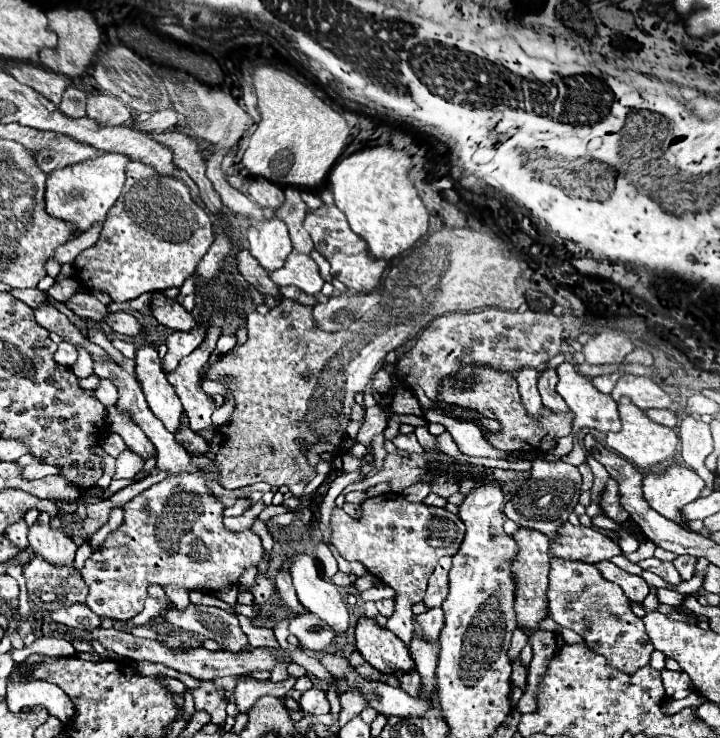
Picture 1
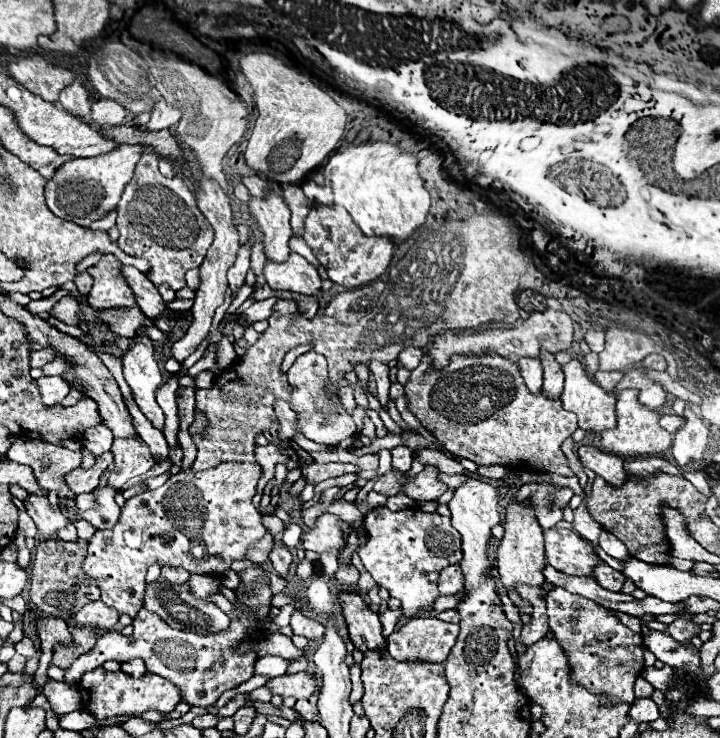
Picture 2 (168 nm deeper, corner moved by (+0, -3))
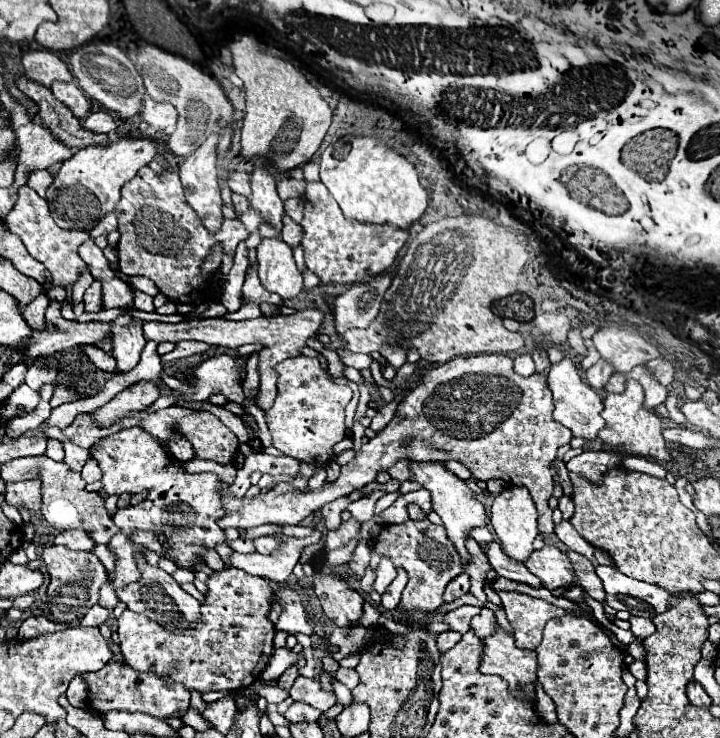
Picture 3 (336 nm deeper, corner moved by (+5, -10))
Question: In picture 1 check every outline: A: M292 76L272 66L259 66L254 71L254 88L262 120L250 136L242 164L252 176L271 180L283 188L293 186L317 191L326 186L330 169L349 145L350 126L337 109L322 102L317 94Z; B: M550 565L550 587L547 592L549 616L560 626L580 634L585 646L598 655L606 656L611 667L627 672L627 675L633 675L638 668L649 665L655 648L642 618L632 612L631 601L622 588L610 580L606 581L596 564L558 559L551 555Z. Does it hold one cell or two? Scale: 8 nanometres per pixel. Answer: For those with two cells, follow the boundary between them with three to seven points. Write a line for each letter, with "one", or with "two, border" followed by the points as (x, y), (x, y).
A: one
B: one

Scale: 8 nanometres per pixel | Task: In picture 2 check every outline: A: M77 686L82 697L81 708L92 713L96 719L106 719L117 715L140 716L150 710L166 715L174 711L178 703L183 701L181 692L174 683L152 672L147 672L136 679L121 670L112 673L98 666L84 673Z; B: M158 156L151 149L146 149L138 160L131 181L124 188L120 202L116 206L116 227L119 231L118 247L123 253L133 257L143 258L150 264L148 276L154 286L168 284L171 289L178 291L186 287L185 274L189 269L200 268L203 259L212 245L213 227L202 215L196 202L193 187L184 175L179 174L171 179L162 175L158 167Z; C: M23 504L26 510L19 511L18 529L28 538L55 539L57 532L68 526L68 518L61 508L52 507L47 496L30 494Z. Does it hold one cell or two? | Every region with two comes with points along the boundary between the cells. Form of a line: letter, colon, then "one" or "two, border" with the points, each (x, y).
A: one
B: one
C: two, border (25, 510), (35, 524), (38, 536)

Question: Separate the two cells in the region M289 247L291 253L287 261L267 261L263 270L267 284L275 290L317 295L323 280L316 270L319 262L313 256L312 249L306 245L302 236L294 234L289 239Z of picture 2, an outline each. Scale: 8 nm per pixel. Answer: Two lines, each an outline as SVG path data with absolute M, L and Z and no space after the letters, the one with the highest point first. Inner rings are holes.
M292 234L291 239L289 239L289 247L291 251L298 253L298 255L308 260L311 265L319 266L319 262L313 256L312 249L306 245L302 236Z
M291 251L287 261L283 263L268 260L263 274L272 289L311 296L321 291L323 281L316 269L317 267L311 265L304 257Z

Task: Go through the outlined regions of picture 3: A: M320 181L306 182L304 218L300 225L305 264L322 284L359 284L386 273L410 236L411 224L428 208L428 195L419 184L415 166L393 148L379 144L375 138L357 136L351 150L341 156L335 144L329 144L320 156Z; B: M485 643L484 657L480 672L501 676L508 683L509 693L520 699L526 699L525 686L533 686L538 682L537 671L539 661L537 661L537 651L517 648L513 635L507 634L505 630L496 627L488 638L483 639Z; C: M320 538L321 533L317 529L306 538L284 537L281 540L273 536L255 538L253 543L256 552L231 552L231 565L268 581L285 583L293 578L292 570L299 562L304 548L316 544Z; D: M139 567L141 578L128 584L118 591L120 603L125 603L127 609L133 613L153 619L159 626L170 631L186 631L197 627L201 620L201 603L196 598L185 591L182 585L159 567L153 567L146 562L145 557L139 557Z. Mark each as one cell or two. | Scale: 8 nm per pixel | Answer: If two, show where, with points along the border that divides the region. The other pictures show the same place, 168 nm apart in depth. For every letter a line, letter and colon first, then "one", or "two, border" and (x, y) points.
A: two, border (320, 180), (341, 212), (347, 217), (369, 224), (390, 224), (402, 229), (408, 229)
B: one
C: two, border (279, 540), (277, 547), (268, 554), (256, 551)
D: one

